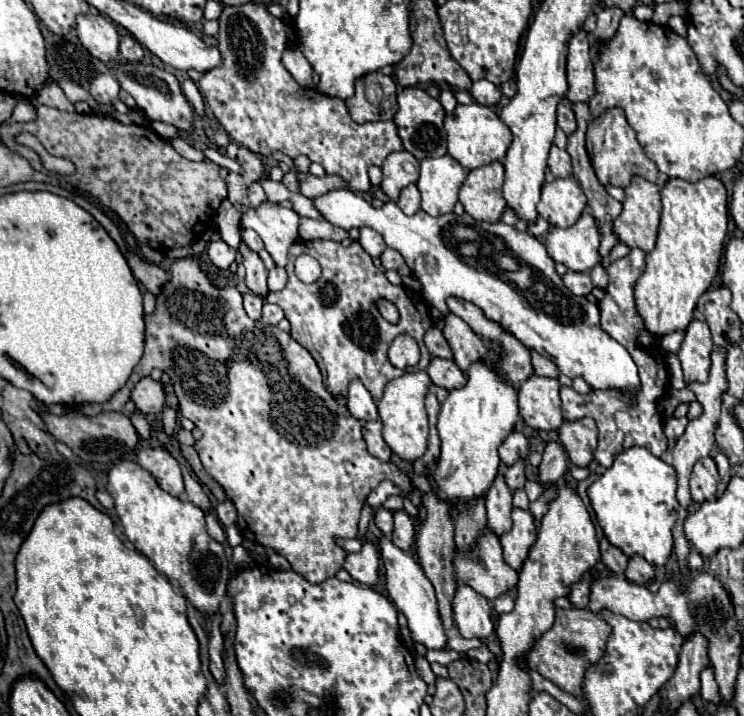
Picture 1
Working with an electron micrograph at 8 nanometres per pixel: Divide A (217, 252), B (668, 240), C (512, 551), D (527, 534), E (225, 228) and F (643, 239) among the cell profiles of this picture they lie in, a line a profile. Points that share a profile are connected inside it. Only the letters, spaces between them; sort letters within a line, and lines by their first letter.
A
B
C D
E
F

